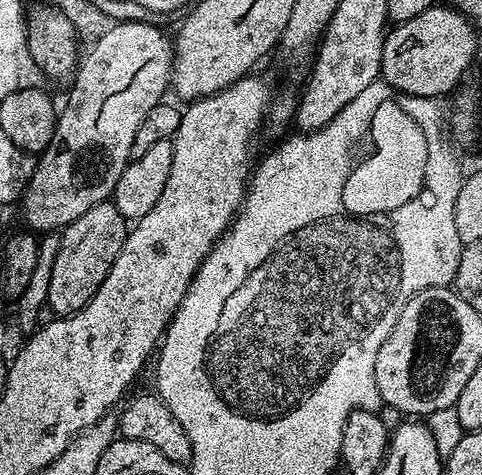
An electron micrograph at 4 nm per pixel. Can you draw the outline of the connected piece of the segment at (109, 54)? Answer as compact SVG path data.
M118 22L89 48L83 51L71 79L72 91L64 106L59 107L54 136L43 154L36 158L36 167L22 195L23 225L33 232L63 231L65 226L90 212L94 204L109 201L118 184L118 176L130 161L130 144L138 133L138 124L146 120L146 112L169 93L174 42L159 26L148 22Z

